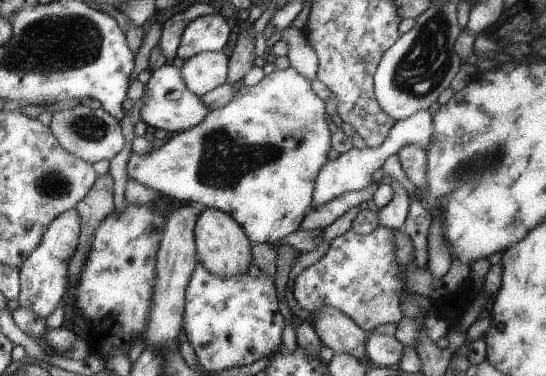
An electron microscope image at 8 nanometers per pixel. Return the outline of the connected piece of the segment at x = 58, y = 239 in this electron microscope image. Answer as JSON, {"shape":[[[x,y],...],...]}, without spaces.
{"shape":[[[75,207],[64,210],[48,223],[38,245],[28,253],[18,268],[19,292],[16,298],[20,307],[44,319],[54,310],[68,285],[67,261],[76,249],[79,231],[80,220]]]}

